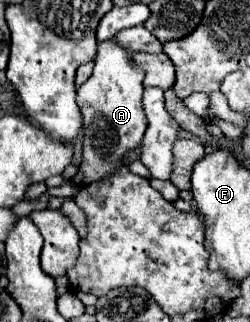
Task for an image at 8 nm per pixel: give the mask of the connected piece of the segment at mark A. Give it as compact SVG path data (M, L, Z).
M114 38L98 44L98 56L92 76L76 90L76 102L84 116L84 156L78 174L72 178L76 184L90 184L120 168L120 158L140 146L146 132L146 116L142 110L142 80L144 70L134 64L132 52L116 44Z

